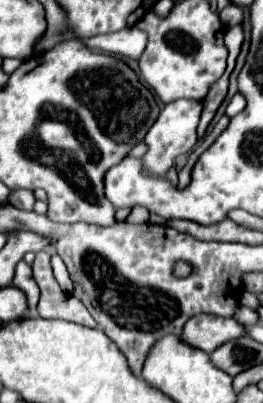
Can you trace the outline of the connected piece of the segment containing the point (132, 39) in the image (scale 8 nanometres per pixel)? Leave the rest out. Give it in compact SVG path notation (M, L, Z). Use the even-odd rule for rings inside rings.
M132 26L124 28L116 34L104 34L104 36L94 36L88 40L82 40L90 48L100 48L106 54L114 56L128 56L128 58L140 58L146 46L146 32Z

